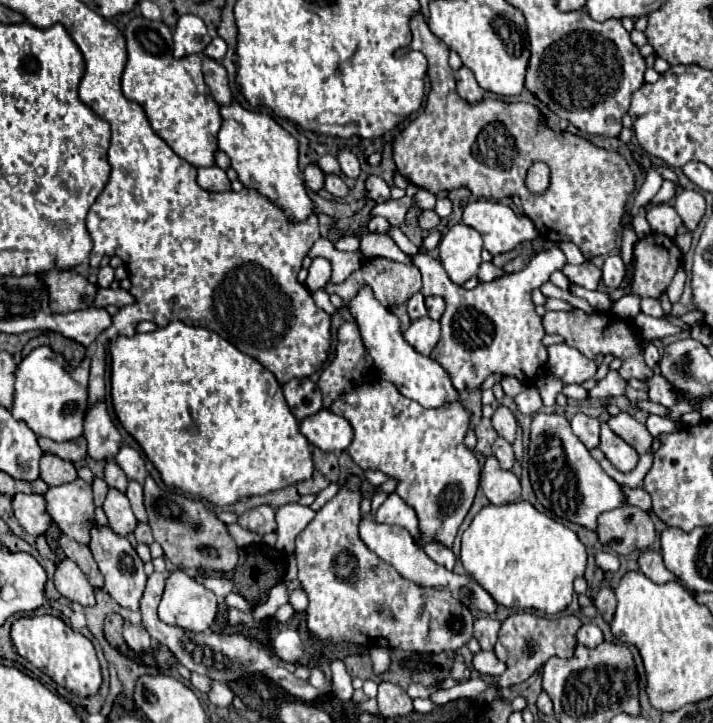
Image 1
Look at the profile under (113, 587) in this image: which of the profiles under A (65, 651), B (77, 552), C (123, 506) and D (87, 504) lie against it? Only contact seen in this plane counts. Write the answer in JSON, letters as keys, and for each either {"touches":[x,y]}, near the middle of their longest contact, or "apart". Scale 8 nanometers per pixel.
{"A":"apart","B":{"touches":[97,565]},"C":{"touches":[116,533]},"D":{"touches":[90,535]}}

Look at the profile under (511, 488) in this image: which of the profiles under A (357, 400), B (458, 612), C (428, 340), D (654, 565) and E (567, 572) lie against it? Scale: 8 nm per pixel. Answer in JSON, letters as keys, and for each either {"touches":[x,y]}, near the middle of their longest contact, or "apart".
{"A":{"touches":[479,476]},"B":"apart","C":"apart","D":"apart","E":{"touches":[504,503]}}

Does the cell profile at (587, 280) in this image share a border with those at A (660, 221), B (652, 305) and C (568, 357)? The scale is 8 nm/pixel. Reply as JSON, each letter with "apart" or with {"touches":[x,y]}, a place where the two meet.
{"A":"apart","B":"apart","C":"apart"}

